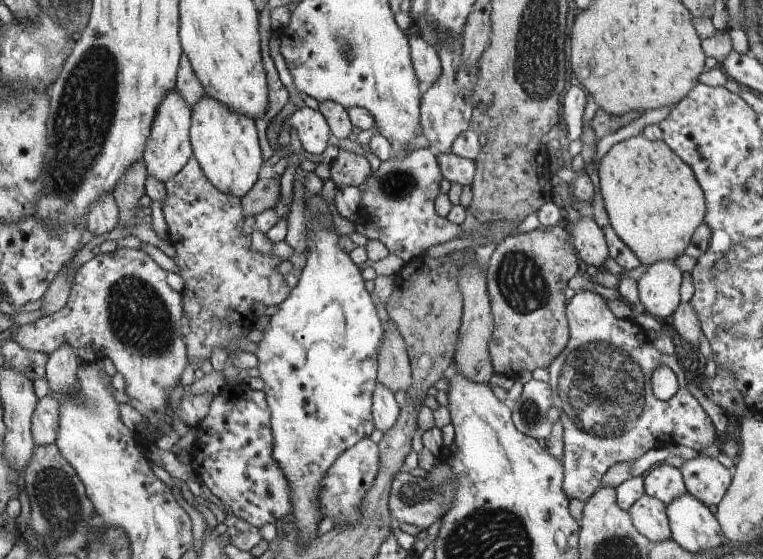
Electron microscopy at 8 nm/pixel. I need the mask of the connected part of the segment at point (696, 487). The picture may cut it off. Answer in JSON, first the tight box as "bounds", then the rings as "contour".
{"bounds":[680,456,733,507],"contour":[[[696,456],[680,466],[686,490],[707,507],[720,504],[733,484],[732,474],[718,459]]]}

